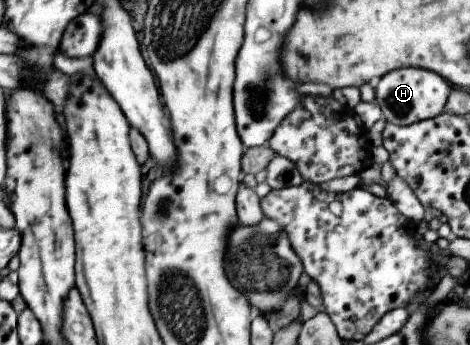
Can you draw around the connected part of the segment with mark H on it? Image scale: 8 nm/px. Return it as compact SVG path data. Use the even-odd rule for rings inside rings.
M415 67L397 68L373 81L374 100L385 122L397 126L431 119L443 112L451 85L435 72Z

